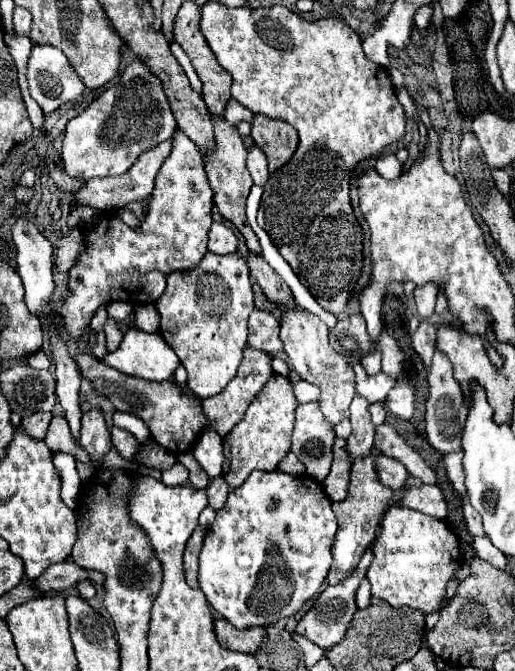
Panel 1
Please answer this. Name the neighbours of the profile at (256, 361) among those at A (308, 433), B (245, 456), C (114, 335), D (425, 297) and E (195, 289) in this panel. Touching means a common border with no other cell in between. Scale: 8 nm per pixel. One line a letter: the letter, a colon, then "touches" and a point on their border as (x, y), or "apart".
A: apart
B: touches (249, 404)
C: apart
D: apart
E: touches (230, 380)

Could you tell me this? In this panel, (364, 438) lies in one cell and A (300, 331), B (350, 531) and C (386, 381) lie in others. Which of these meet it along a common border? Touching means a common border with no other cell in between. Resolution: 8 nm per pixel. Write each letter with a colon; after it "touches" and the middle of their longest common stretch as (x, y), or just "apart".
A: touches (349, 406)
B: touches (363, 456)
C: touches (363, 396)

